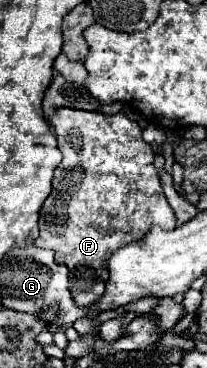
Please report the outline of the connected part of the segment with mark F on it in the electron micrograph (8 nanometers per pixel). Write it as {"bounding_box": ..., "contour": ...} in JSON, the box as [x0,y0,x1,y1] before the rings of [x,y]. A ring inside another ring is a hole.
{"bounding_box":[35,107,177,307],"contour":[[[63,107],[63,109],[57,109],[55,115],[49,119],[49,123],[53,125],[55,129],[55,135],[57,135],[57,141],[59,141],[59,149],[61,149],[61,163],[59,167],[55,169],[55,177],[53,177],[53,191],[51,195],[45,199],[43,207],[41,207],[41,217],[39,217],[39,237],[35,239],[35,245],[37,247],[45,247],[45,249],[53,249],[55,251],[55,260],[57,263],[63,263],[69,267],[69,289],[71,289],[71,295],[75,299],[77,305],[81,307],[89,307],[93,305],[105,291],[105,283],[107,283],[107,277],[109,277],[109,271],[107,271],[107,261],[111,257],[113,251],[133,243],[133,241],[139,241],[141,237],[145,237],[145,233],[151,229],[151,225],[159,225],[163,229],[175,229],[177,223],[175,223],[175,213],[173,209],[169,207],[167,199],[165,199],[165,193],[163,193],[163,187],[161,187],[161,181],[159,181],[159,173],[155,171],[153,167],[153,151],[151,147],[143,141],[141,137],[141,127],[131,121],[125,113],[115,113],[115,115],[105,115],[105,113],[95,113],[95,111],[77,111],[77,109],[69,109],[69,107]]]}

